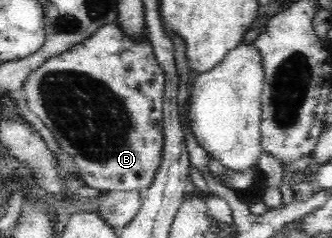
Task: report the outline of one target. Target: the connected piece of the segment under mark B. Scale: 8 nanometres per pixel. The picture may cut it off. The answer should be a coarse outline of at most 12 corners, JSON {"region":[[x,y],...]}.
{"region":[[114,22],[28,75],[80,183],[163,161],[165,73]]}

